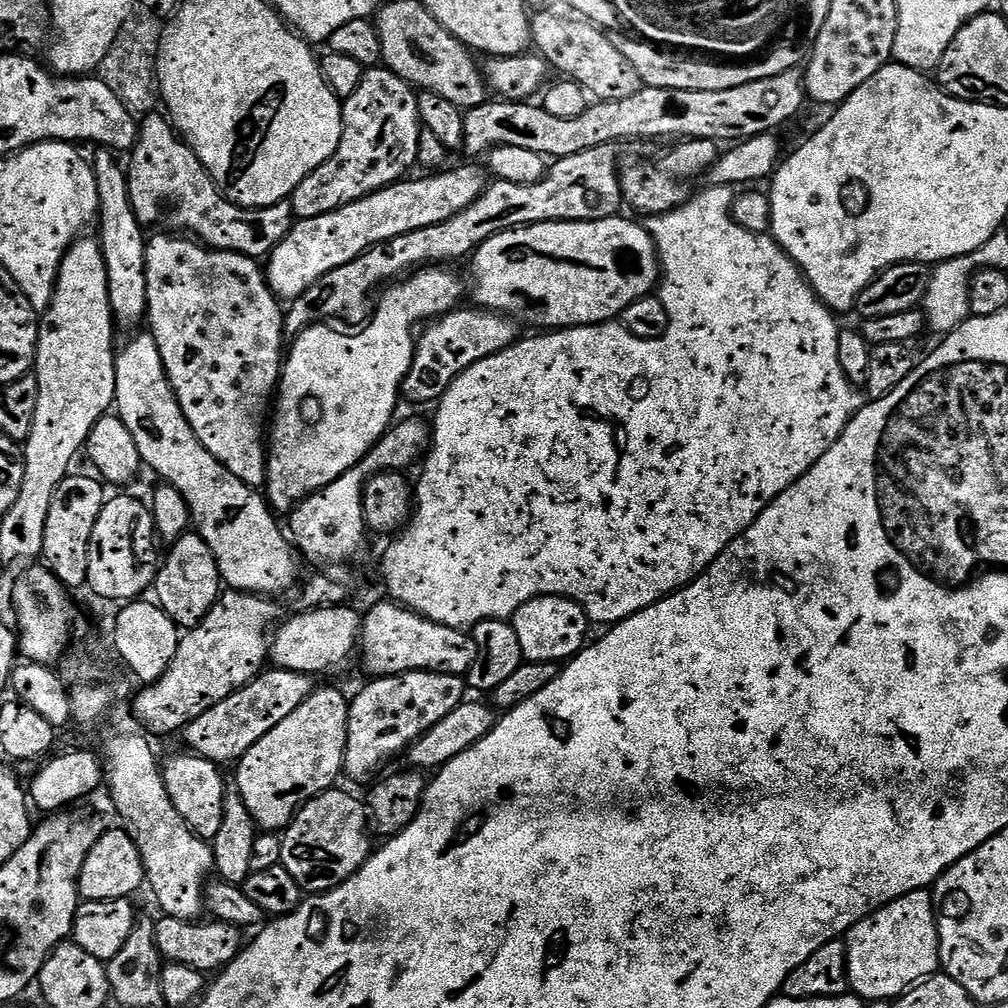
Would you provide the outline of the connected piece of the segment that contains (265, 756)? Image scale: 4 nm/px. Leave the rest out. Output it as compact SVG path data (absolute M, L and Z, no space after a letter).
M317 687L314 692L309 694L301 705L298 706L292 714L287 715L282 722L279 722L278 726L270 730L265 737L262 737L260 741L256 742L254 746L251 746L250 750L247 750L243 757L235 765L236 769L236 784L234 784L235 791L240 793L242 802L246 802L246 810L250 810L250 814L254 818L257 829L266 832L279 833L281 830L288 827L292 823L292 819L296 817L296 813L300 811L302 805L308 803L315 796L320 796L324 792L329 791L333 787L332 784L336 779L341 779L344 771L344 751L346 750L346 742L348 741L348 706L350 700L346 695L343 696L336 688L322 688Z

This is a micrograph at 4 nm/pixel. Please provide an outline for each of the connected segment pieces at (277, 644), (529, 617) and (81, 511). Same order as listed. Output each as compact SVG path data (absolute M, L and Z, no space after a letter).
M329 606L300 610L297 616L283 621L270 641L270 660L277 668L317 674L340 668L361 643L361 613L349 606Z
M539 596L534 598L530 602L523 604L513 614L510 623L518 634L518 643L522 645L522 654L527 662L550 662L551 664L567 662L581 648L585 647L586 641L589 639L588 628L590 629L590 621L588 615L584 613L584 607L578 602L567 600L565 596Z
M70 474L62 481L54 494L54 502L50 502L42 553L43 563L52 569L52 573L69 590L83 589L88 583L90 538L94 534L94 522L98 522L98 514L102 514L106 499L105 485L95 475L76 475Z

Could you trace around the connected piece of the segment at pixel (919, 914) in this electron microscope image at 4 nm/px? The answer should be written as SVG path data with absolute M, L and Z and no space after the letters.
M919 888L862 918L846 934L848 986L865 1002L895 1001L909 988L937 975L940 939L931 891Z

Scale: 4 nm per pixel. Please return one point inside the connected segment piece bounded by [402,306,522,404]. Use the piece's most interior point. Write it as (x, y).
(453, 342)

